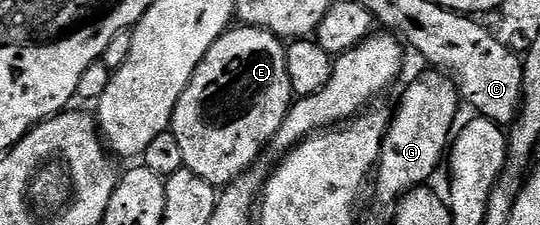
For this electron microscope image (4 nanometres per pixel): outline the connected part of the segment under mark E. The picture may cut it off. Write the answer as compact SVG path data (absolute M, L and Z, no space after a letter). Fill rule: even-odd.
M241 24L236 28L226 30L215 44L211 44L199 68L195 68L183 96L179 96L171 123L175 140L179 140L179 149L183 151L184 169L195 172L195 176L203 176L203 180L218 188L228 186L256 163L253 161L260 156L264 146L266 149L272 143L275 132L279 132L283 120L289 115L289 107L295 101L291 76L287 76L282 39L260 26Z

